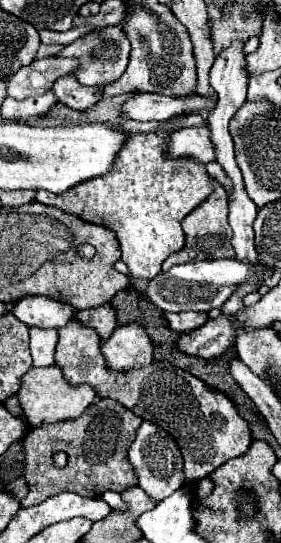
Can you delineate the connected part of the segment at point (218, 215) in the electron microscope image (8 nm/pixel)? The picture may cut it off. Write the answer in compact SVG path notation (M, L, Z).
M212 179L214 189L210 193L210 199L204 199L198 209L194 209L182 223L182 229L186 231L186 245L182 251L170 255L164 263L162 263L162 271L170 269L172 265L180 265L180 263L190 263L190 261L204 261L204 259L232 259L234 257L234 249L230 245L232 239L232 231L228 225L228 205L226 205L226 191L224 187Z

